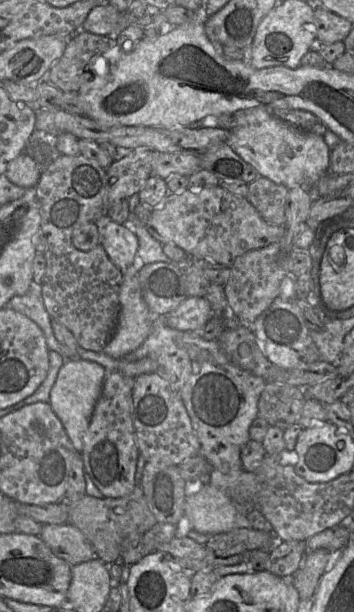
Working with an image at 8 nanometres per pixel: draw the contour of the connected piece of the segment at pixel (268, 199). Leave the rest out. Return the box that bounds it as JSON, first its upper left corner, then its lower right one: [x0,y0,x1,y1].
[246,176,288,226]

